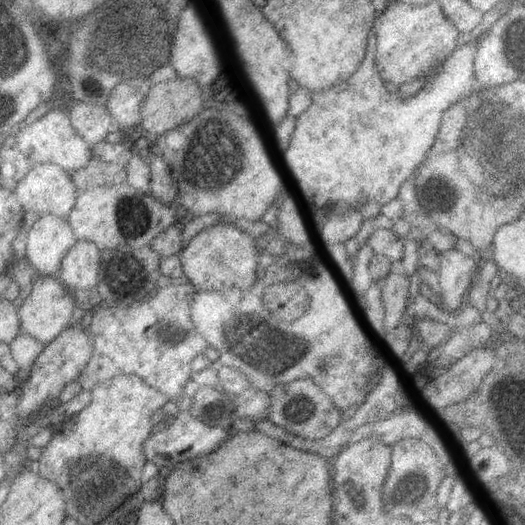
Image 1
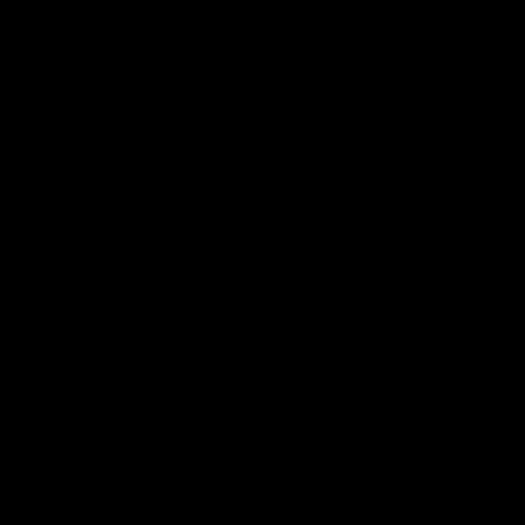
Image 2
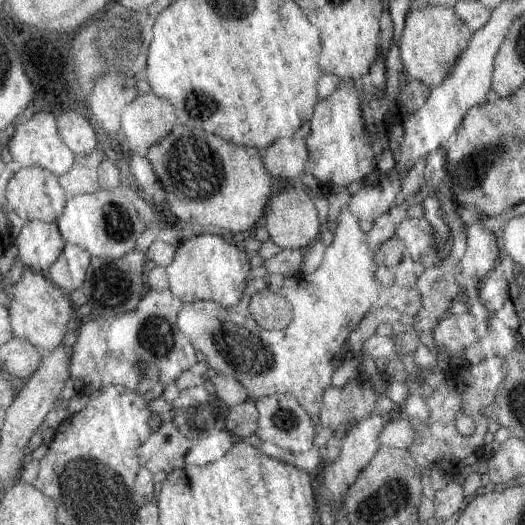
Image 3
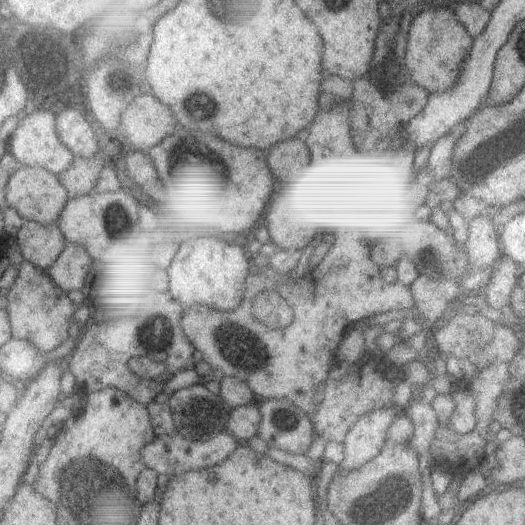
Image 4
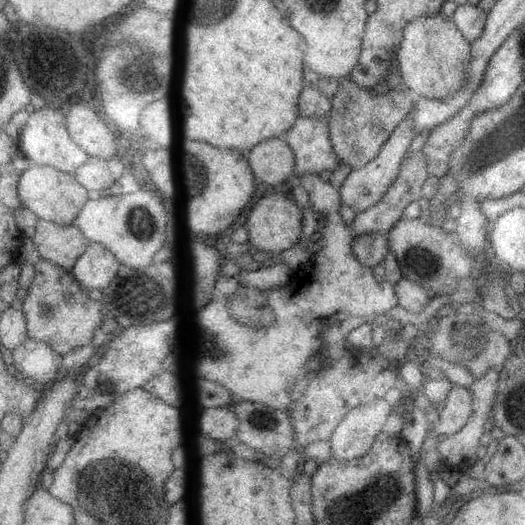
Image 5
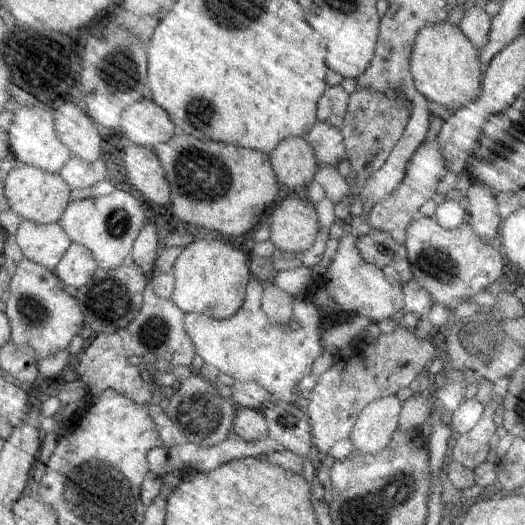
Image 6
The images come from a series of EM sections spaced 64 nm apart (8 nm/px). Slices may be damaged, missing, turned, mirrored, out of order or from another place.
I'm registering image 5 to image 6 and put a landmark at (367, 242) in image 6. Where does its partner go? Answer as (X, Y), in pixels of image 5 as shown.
(354, 242)

